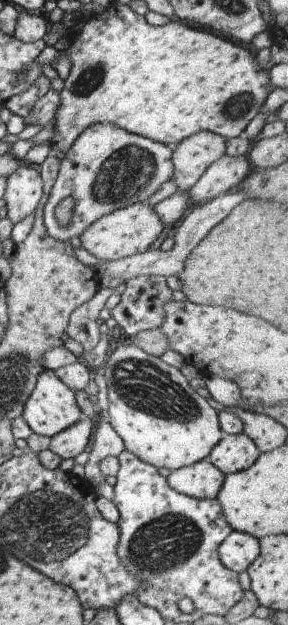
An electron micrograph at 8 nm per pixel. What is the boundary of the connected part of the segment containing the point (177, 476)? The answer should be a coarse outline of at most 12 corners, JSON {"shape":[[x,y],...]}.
{"shape":[[207,459],[170,472],[168,485],[215,499],[225,475]]}

